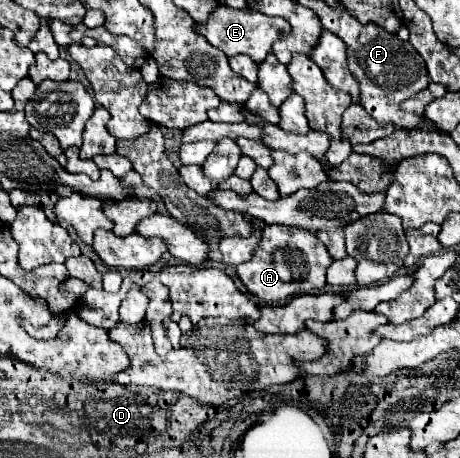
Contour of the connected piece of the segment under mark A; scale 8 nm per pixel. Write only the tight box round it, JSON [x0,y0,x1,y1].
[236,226,332,304]

